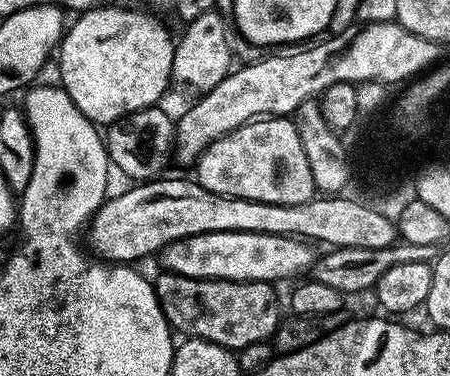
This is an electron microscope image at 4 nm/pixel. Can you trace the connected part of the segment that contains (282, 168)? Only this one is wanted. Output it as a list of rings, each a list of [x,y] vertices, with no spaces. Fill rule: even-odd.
[[[265,116],[218,138],[199,159],[195,174],[207,191],[263,203],[299,204],[309,201],[316,187],[296,126],[287,116]]]

